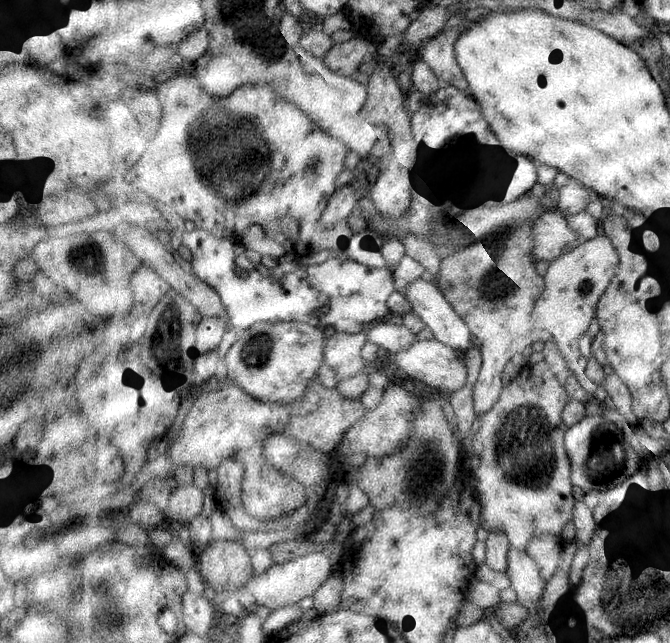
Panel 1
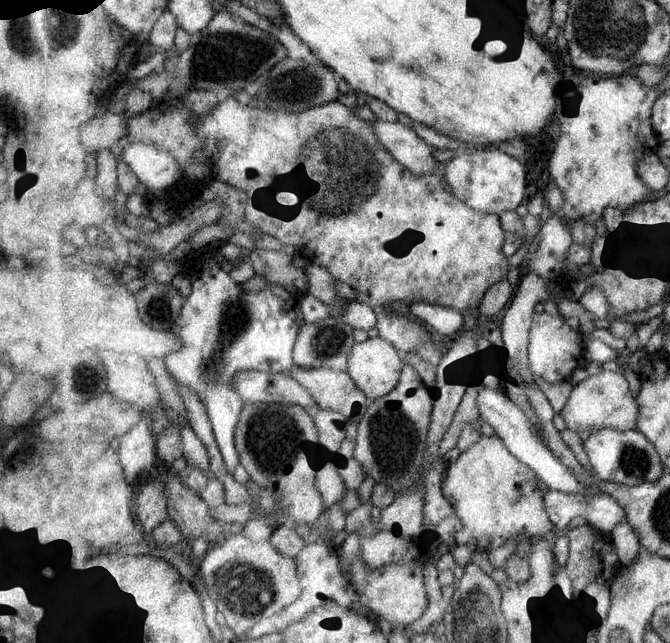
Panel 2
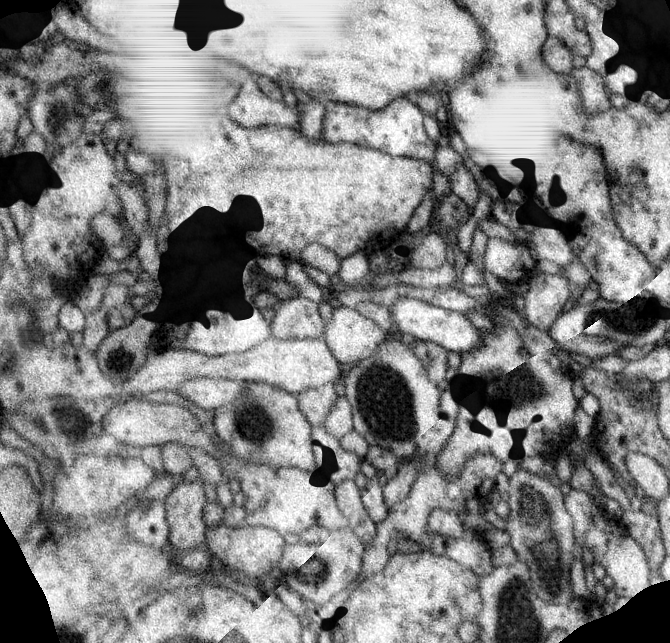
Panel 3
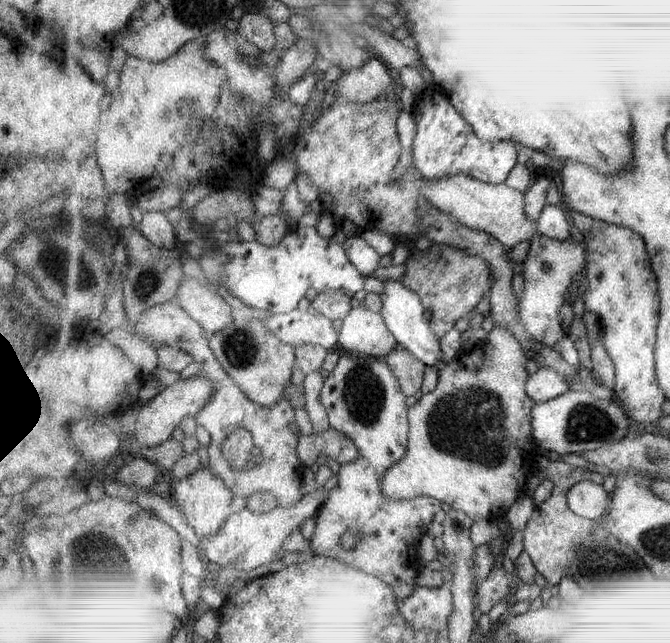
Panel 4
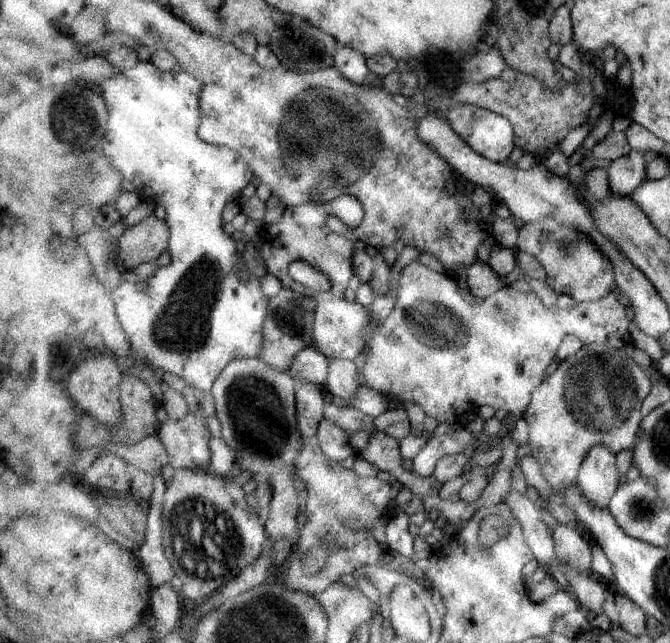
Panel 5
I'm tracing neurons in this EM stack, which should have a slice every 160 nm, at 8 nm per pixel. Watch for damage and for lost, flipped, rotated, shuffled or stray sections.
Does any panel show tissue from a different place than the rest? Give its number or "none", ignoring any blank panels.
none

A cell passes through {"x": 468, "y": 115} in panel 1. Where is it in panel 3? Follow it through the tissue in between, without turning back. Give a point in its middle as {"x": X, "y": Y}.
{"x": 399, "y": 129}

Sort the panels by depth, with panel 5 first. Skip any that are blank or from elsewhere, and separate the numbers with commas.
5, 2, 3, 4, 1

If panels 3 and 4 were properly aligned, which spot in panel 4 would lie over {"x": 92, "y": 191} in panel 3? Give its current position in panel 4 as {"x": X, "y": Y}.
{"x": 197, "y": 84}

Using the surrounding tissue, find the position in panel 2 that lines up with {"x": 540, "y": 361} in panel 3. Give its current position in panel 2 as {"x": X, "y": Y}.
{"x": 528, "y": 465}

